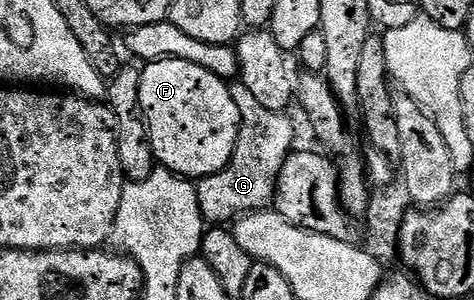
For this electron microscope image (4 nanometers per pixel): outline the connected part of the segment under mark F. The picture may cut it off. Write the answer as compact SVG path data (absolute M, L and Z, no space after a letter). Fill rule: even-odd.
M184 60L148 63L141 71L139 110L147 126L147 137L151 140L155 159L166 171L184 178L202 178L217 174L231 161L239 137L241 114L237 110L237 102L233 102L228 81L217 78L217 74L209 74L209 70L201 70L201 66L193 66L193 62Z

